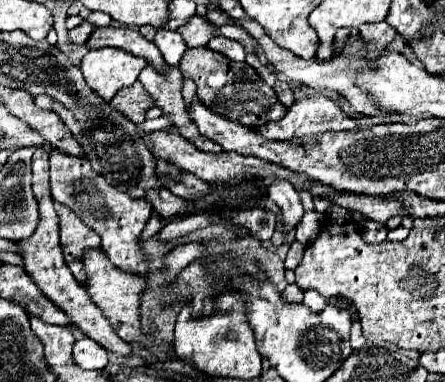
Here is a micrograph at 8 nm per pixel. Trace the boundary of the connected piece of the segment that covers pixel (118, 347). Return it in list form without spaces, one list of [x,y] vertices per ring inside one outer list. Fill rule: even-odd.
[[[37,147],[35,155],[33,155],[33,193],[35,193],[35,197],[39,201],[41,223],[39,223],[39,229],[27,241],[19,243],[21,257],[23,257],[27,273],[31,275],[35,285],[39,289],[43,289],[43,293],[55,305],[59,305],[69,317],[73,317],[75,327],[79,331],[83,331],[87,337],[91,337],[93,341],[97,341],[99,345],[103,345],[111,353],[131,355],[133,349],[129,347],[129,343],[125,343],[115,333],[115,329],[111,327],[107,317],[95,307],[95,303],[89,299],[89,295],[85,295],[85,289],[77,283],[77,279],[67,269],[67,263],[65,263],[63,251],[61,251],[61,243],[59,243],[59,217],[57,217],[57,213],[53,209],[53,197],[51,197],[51,189],[49,189],[49,149],[47,147]]]

